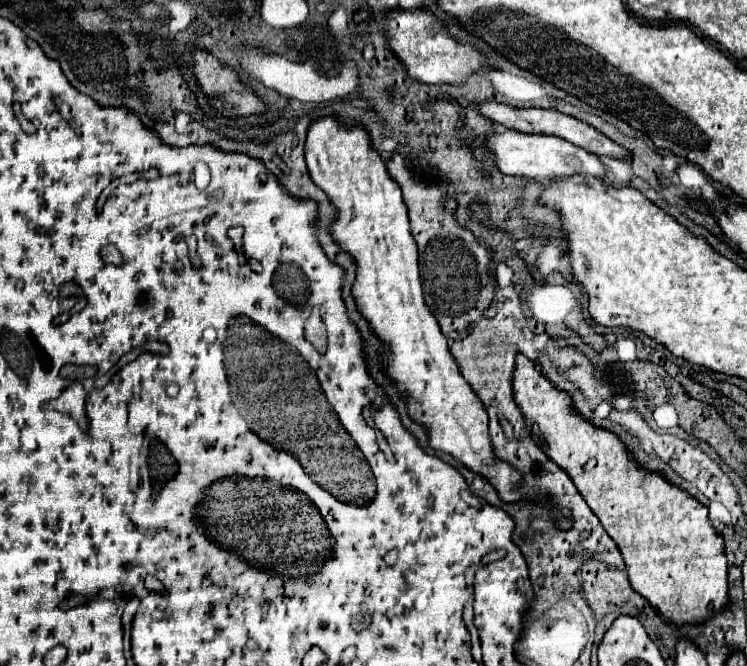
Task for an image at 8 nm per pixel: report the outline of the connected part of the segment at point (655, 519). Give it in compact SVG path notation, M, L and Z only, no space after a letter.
M516 354L514 378L512 378L514 402L522 410L524 422L528 424L534 442L546 450L546 454L570 474L574 486L598 516L604 530L618 544L626 562L630 584L642 594L662 616L674 624L702 622L716 614L728 604L728 580L726 580L726 558L724 542L720 534L708 522L708 508L694 500L688 492L668 482L662 472L650 472L642 468L626 444L610 430L594 426L590 420L580 416L574 408L572 394L554 386L524 354Z

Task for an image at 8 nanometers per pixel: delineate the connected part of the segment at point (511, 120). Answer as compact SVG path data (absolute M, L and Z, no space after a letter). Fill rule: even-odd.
M486 102L482 104L480 110L484 116L488 116L492 122L498 122L510 130L518 130L524 134L554 134L558 138L564 138L576 146L582 146L584 150L590 150L596 156L606 156L606 158L614 158L614 160L624 160L624 158L632 158L632 152L618 146L616 142L612 142L610 138L606 138L602 132L594 130L590 124L580 122L572 116L566 116L562 112L556 110L542 110L542 108L512 108L506 104L498 104L498 102Z

